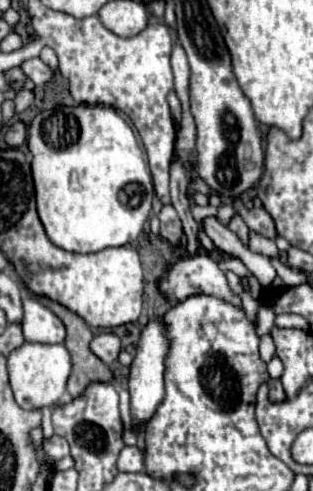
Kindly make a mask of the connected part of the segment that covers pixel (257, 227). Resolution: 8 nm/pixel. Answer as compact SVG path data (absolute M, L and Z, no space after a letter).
M235 201L233 209L239 211L239 215L245 219L245 223L249 225L251 231L255 231L267 239L277 239L275 221L271 219L271 215L263 207L261 209L245 209L241 201Z

